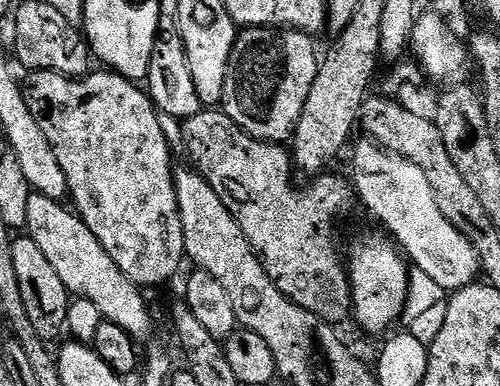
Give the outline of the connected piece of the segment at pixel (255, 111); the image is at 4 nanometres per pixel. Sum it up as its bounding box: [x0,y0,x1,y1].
[221,27,320,143]

